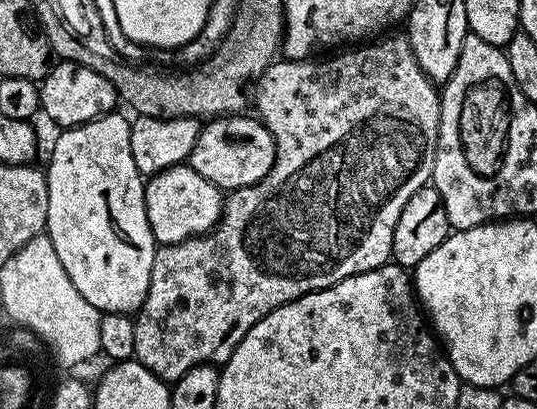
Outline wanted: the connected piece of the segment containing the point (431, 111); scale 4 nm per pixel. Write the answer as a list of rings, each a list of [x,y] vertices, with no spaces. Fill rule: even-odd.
[[[390,36],[379,37],[369,44],[355,45],[358,46],[355,50],[343,49],[341,52],[331,53],[334,54],[331,58],[275,60],[258,77],[252,90],[252,102],[253,105],[254,102],[258,105],[257,117],[268,128],[268,132],[272,132],[276,144],[276,156],[268,176],[264,176],[264,180],[251,186],[229,191],[222,204],[222,217],[218,219],[218,225],[210,233],[195,234],[183,242],[158,246],[154,251],[152,276],[148,280],[148,296],[136,311],[134,318],[136,328],[134,358],[140,364],[144,364],[144,368],[148,368],[148,372],[152,372],[161,382],[173,384],[180,380],[180,376],[184,376],[184,372],[197,366],[221,367],[230,359],[232,352],[236,352],[240,340],[244,340],[244,336],[248,336],[250,329],[260,320],[264,320],[268,312],[305,294],[340,284],[340,280],[348,280],[348,276],[375,270],[391,261],[392,236],[396,232],[396,220],[400,220],[404,204],[408,204],[408,199],[420,187],[431,181],[434,172],[442,99],[439,87],[430,81],[430,77],[422,71],[420,64],[416,64],[412,44],[407,38],[386,37]]]

